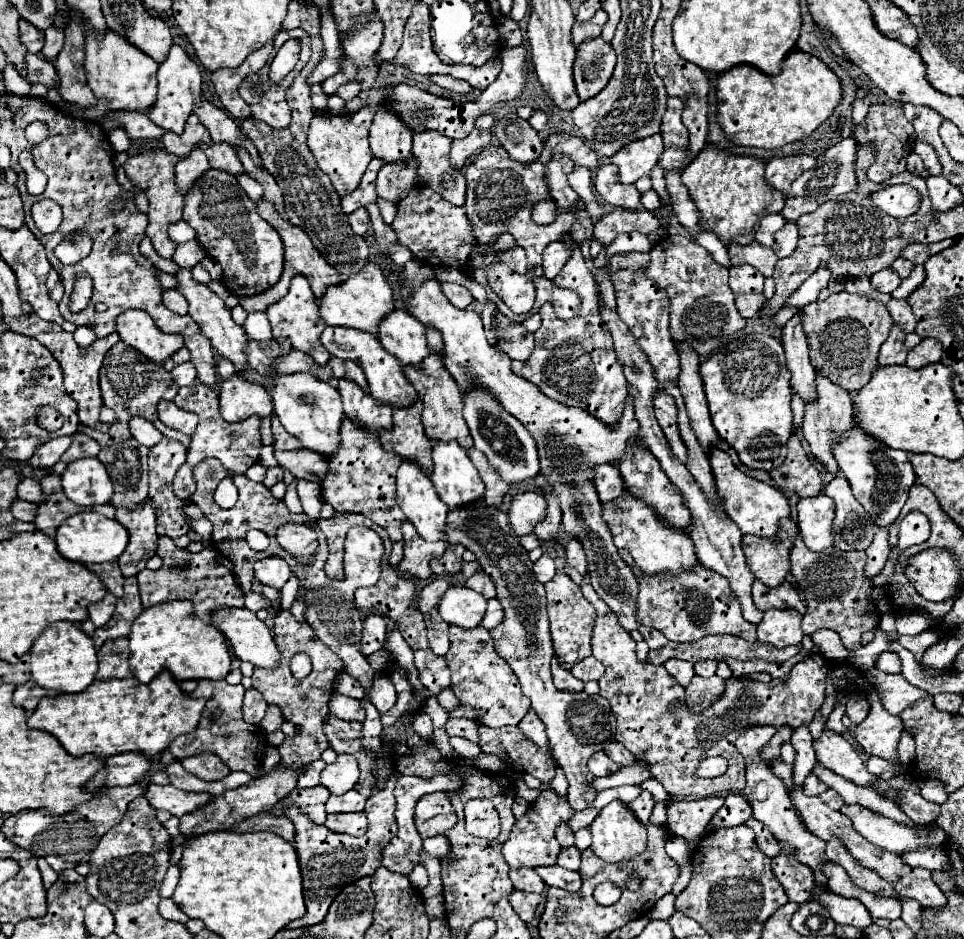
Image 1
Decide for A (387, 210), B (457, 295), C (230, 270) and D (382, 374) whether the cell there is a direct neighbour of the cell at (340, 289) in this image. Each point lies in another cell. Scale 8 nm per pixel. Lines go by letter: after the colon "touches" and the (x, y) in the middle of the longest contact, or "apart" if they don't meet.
A: apart
B: apart
C: apart
D: touches (352, 328)

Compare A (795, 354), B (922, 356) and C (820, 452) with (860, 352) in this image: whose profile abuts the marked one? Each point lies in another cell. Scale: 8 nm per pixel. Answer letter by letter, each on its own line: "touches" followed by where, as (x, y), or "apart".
A: touches (808, 341)
B: apart
C: touches (834, 382)

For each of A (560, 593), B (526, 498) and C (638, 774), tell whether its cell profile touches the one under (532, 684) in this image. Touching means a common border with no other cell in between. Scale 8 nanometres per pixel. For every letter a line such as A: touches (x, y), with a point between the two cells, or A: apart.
A: touches (548, 620)
B: touches (510, 525)
C: touches (589, 786)

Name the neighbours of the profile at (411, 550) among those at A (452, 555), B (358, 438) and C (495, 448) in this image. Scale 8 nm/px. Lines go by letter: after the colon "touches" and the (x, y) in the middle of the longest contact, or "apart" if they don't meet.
A: touches (436, 557)
B: touches (403, 554)
C: apart

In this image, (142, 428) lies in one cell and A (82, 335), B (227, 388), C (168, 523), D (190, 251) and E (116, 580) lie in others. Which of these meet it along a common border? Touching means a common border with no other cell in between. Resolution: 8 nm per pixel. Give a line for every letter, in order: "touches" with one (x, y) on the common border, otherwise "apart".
A: apart
B: apart
C: touches (156, 443)
D: apart
E: apart

